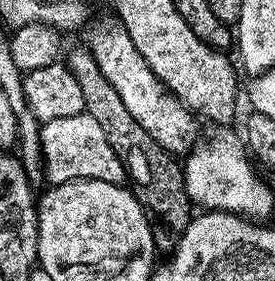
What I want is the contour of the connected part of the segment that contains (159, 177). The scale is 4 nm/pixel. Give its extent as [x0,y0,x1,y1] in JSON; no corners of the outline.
[64,47,192,255]

